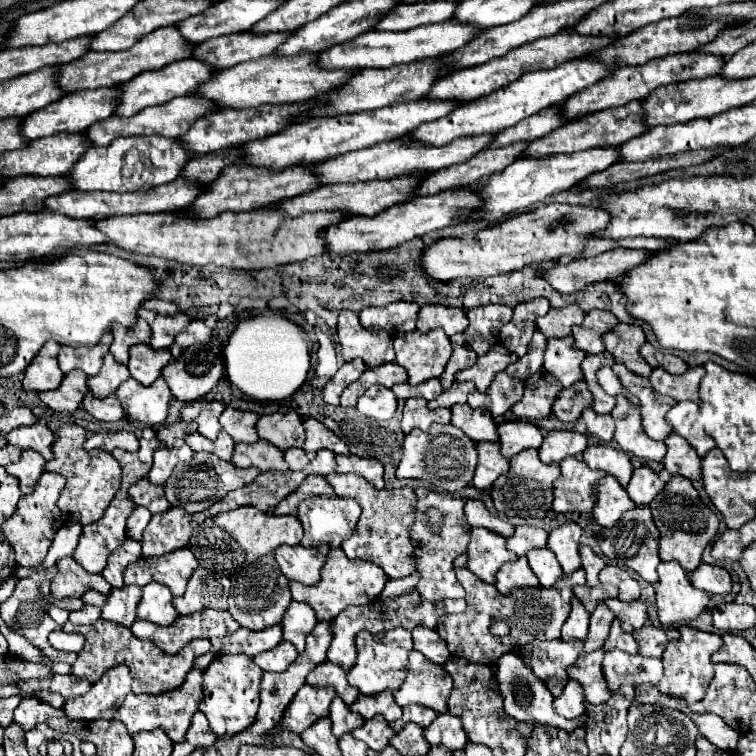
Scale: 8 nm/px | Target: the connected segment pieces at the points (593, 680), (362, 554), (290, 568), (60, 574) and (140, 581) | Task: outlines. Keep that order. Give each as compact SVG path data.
M597 650L593 654L583 654L575 666L571 666L569 678L577 680L585 690L585 700L589 704L603 704L611 696L611 690L607 688L607 682L603 680L603 650Z
M337 474L325 476L333 486L337 496L355 498L363 512L357 522L357 532L343 542L343 550L351 560L375 562L383 568L389 578L405 578L417 572L413 544L409 538L409 528L415 520L415 492L411 488L393 488L393 490L375 490L367 480L357 474Z
M279 546L275 550L275 560L287 580L301 584L317 584L323 564L327 560L329 548L303 548L303 546Z
M73 556L59 558L55 566L57 576L51 580L51 594L57 598L81 598L87 590L97 590L101 594L107 594L111 590L111 584L107 584L107 580L101 574L83 572L83 568L79 568L79 564L73 560Z
M185 546L157 558L139 558L125 570L125 584L145 586L149 582L159 582L165 584L173 592L173 596L183 596L195 568L197 560Z

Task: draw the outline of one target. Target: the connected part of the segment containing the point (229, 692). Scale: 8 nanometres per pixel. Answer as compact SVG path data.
M208 652L197 657L193 663L194 668L202 671L211 664L203 672L203 700L199 702L199 710L207 716L211 730L219 738L235 736L255 722L259 708L259 680L263 670L253 662L251 656L243 654L229 654L214 659L215 656Z

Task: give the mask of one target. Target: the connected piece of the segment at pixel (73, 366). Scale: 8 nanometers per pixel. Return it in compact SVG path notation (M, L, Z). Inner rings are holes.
M105 332L97 346L93 348L67 348L59 350L59 368L67 374L71 370L83 370L87 376L95 376L103 366L103 356L109 352L113 342L111 332Z

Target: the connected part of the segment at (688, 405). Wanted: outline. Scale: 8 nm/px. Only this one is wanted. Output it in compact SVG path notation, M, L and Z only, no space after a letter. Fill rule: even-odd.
M679 402L667 412L667 422L699 452L699 456L703 456L705 452L715 448L715 442L697 424L697 414L699 414L699 406L695 402Z

